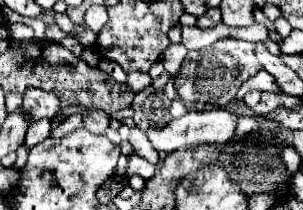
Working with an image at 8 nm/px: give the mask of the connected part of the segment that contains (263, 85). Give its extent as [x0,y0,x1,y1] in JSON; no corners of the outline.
[237,69,281,99]

